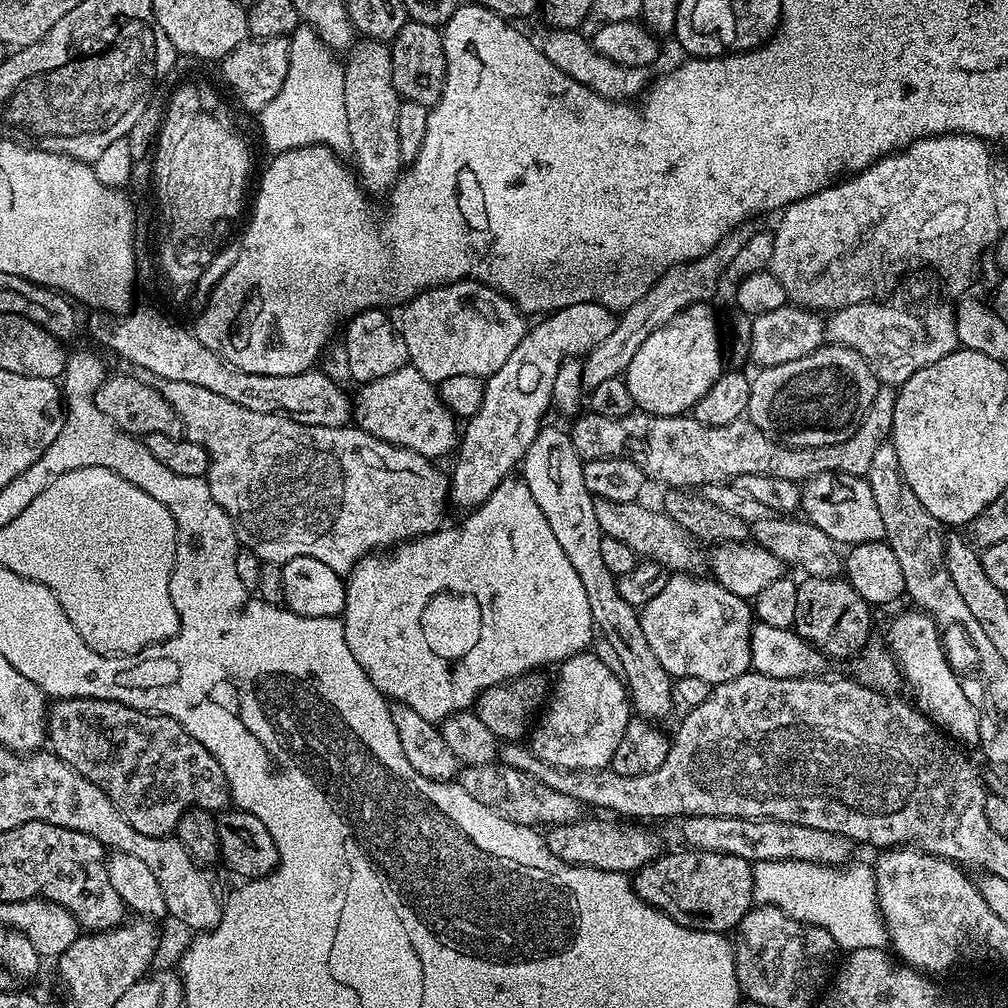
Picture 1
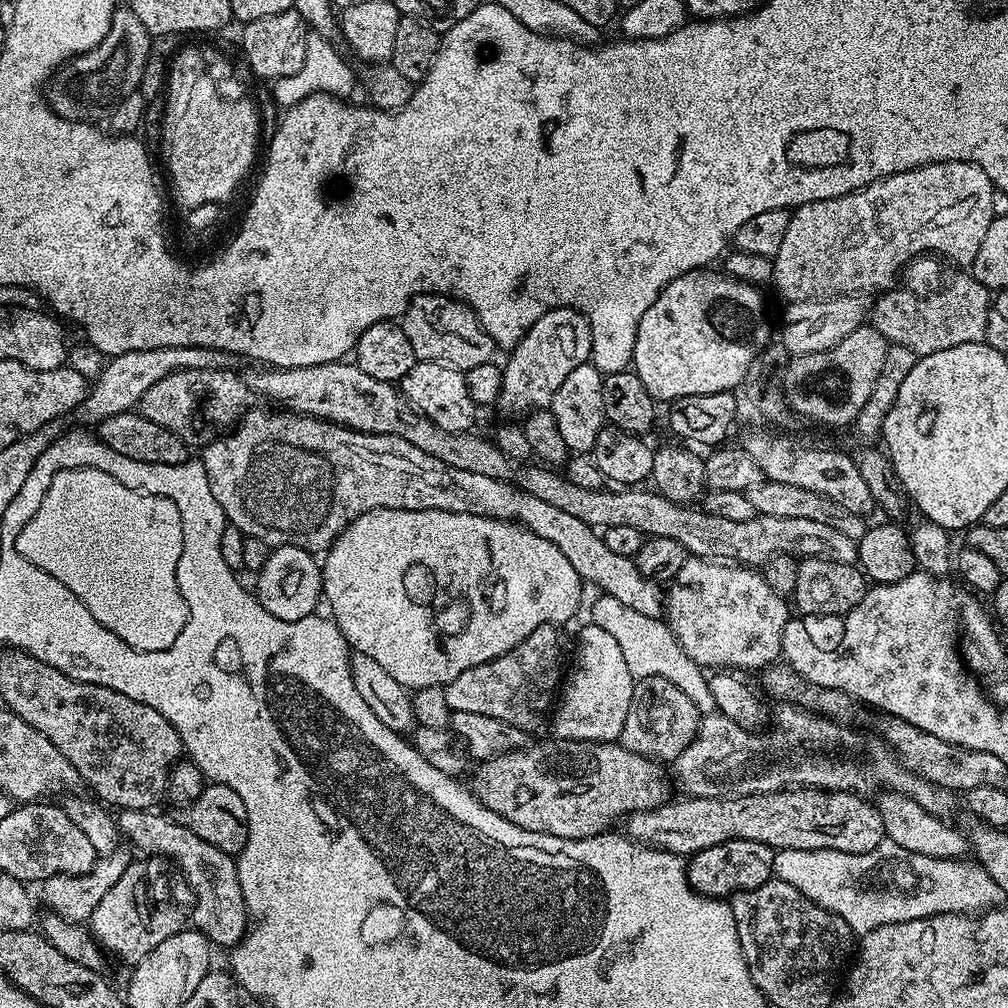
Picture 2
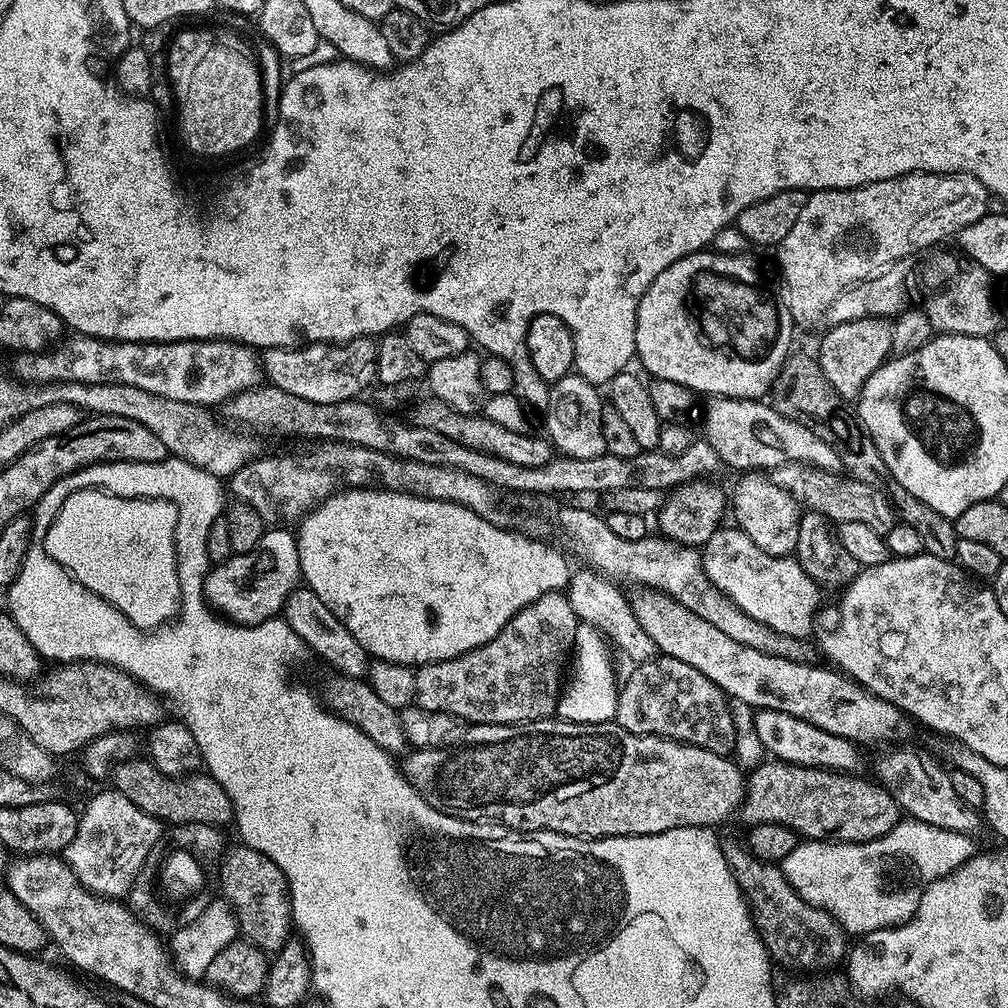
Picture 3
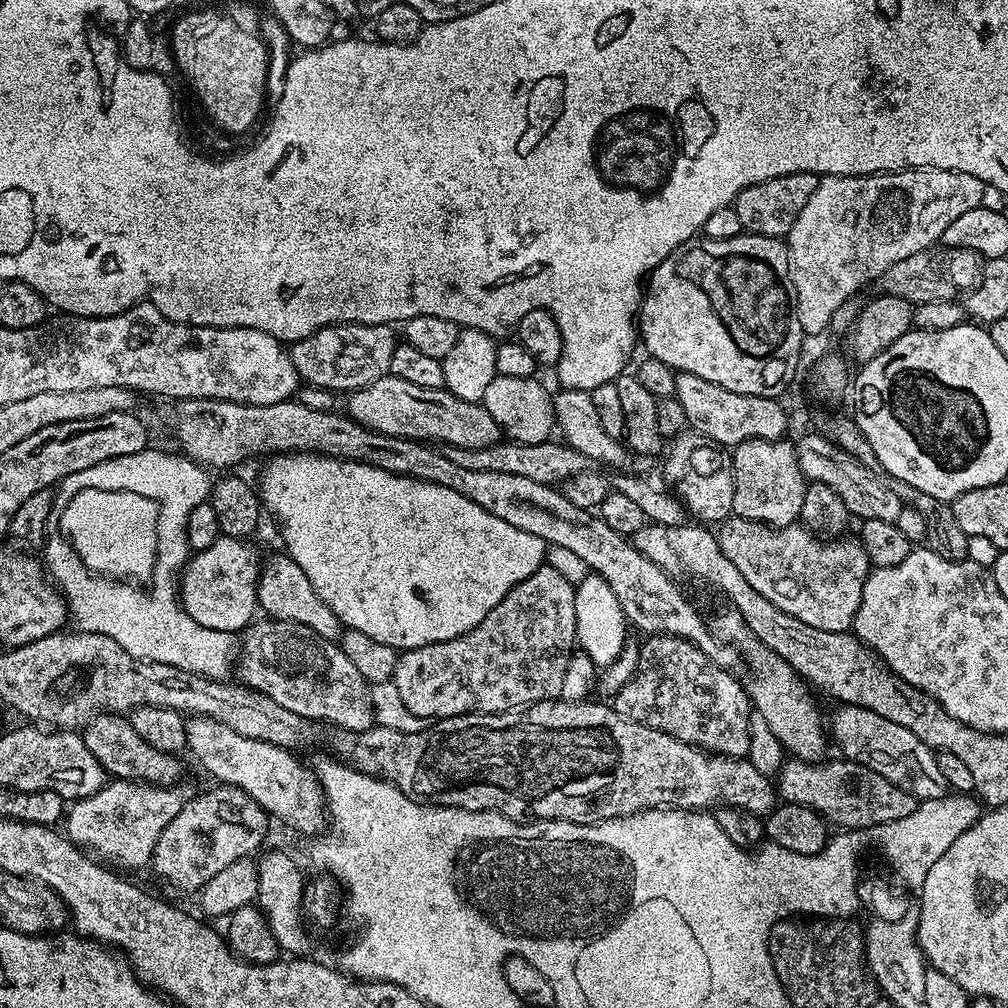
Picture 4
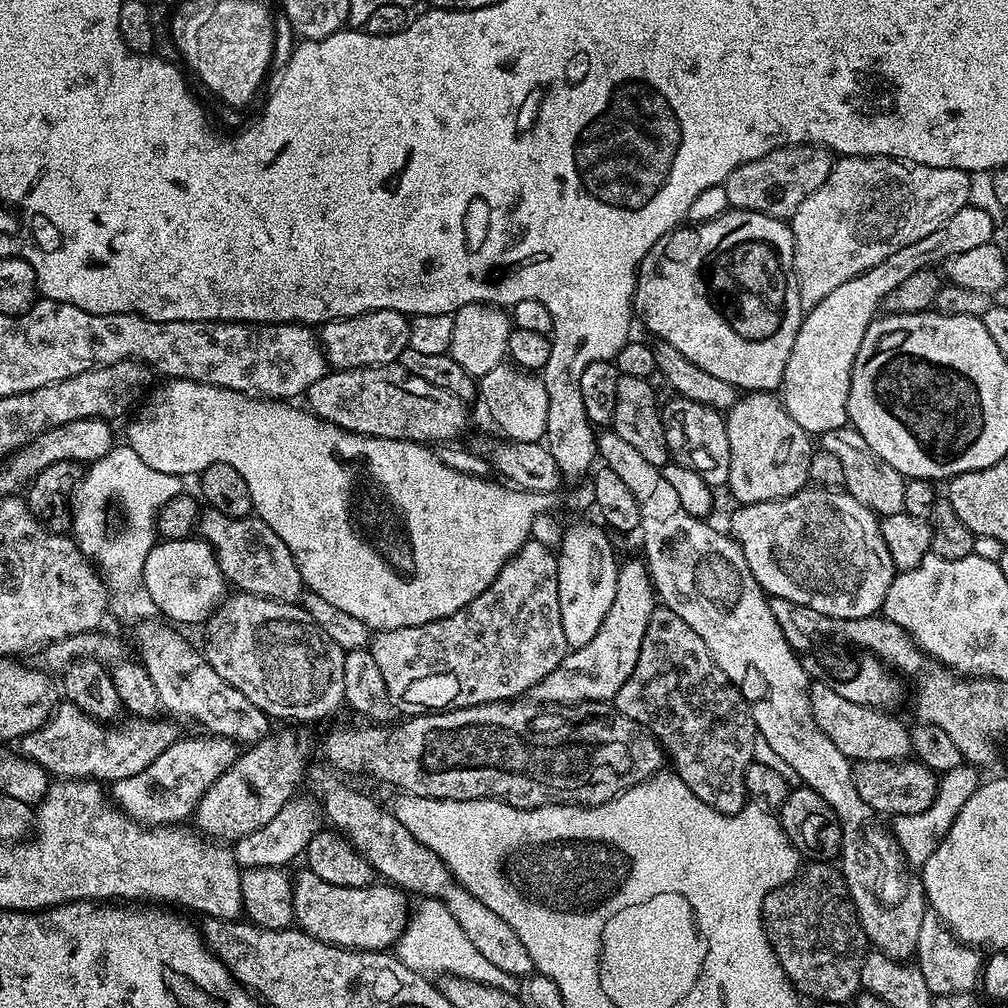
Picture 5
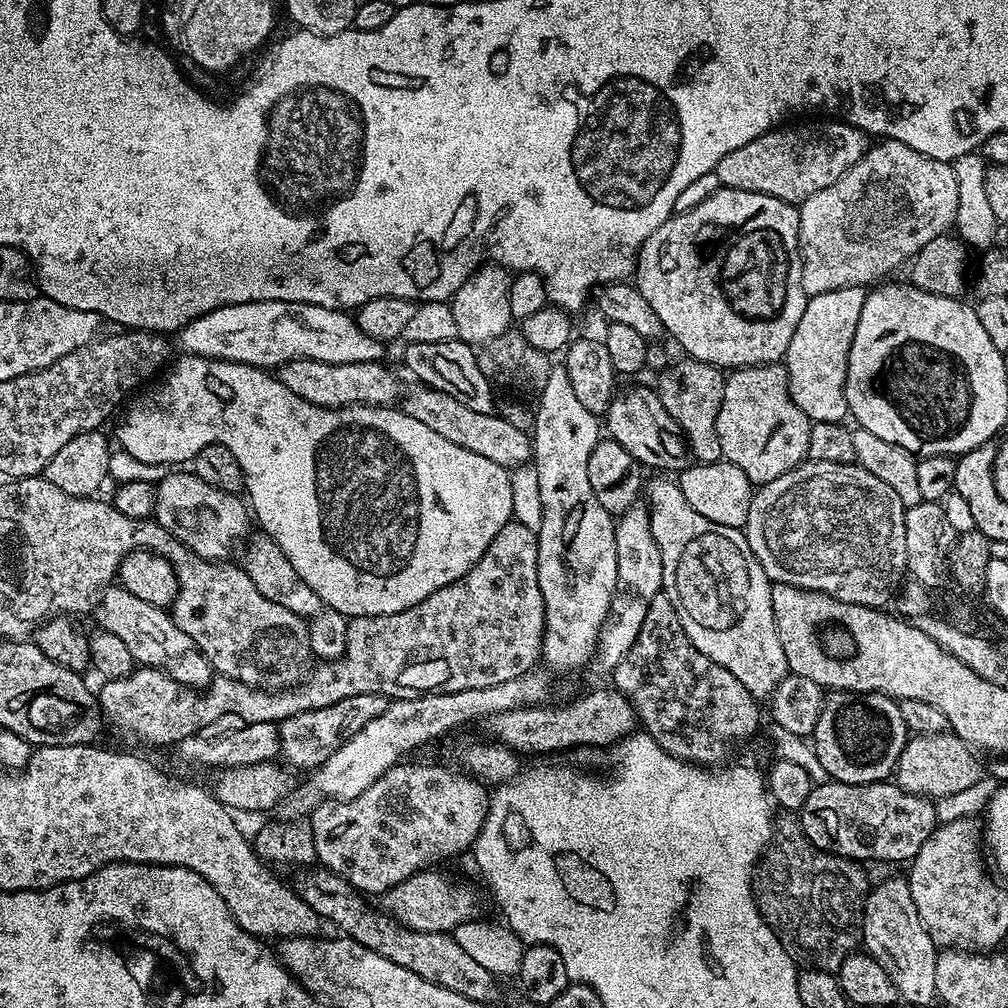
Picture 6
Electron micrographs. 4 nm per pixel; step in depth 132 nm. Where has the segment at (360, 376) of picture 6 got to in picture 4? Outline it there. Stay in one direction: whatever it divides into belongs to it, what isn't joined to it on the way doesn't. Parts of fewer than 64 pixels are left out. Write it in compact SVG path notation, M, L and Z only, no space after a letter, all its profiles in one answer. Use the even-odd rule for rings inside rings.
M391 374L378 377L372 384L356 389L347 398L347 415L357 424L378 434L430 444L456 445L460 449L486 449L499 443L502 438L500 426L482 403L462 400L445 388L411 385Z

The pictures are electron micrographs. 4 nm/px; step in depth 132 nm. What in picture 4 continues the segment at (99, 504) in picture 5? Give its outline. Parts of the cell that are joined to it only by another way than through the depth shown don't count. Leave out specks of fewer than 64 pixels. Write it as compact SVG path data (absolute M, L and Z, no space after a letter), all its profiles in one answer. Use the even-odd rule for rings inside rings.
M149 446L138 454L122 454L122 458L98 462L98 466L90 466L90 470L78 470L78 474L70 474L60 481L52 502L52 511L58 514L66 510L74 494L87 488L101 488L142 494L159 504L156 569L150 581L152 596L138 589L141 587L90 572L65 539L47 541L42 558L49 577L68 604L71 621L76 622L79 631L105 634L118 642L122 650L134 658L147 660L149 664L174 666L195 676L224 682L231 677L228 676L231 672L233 675L238 660L237 637L230 632L198 626L198 622L194 622L180 605L178 591L180 573L190 559L188 523L196 507L209 499L210 479L204 473L207 471L195 460L173 452L159 452L155 446Z

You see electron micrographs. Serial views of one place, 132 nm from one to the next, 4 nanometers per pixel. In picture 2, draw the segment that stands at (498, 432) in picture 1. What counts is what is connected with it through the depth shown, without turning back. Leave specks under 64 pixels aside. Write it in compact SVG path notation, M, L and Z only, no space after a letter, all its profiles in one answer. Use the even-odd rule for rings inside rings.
M549 308L546 314L536 317L534 326L507 353L508 365L505 363L502 368L504 377L498 408L519 414L547 409L570 370L589 363L591 355L592 331L586 317L574 308Z

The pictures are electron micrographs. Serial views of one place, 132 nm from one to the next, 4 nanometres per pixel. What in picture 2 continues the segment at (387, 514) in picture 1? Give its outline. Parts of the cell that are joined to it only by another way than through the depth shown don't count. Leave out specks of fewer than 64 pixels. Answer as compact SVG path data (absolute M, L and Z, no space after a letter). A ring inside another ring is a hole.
M348 428L348 446L350 446L350 462L338 462L334 464L334 478L332 480L322 480L320 482L320 494L318 494L318 488L316 488L316 496L312 494L306 502L306 494L298 494L298 496L266 496L266 494L272 494L268 492L266 486L258 486L258 488L252 488L250 490L250 484L240 484L242 480L242 470L232 470L232 466L222 466L222 464L216 464L214 462L214 454L210 451L210 454L202 454L202 463L206 470L206 478L210 478L210 490L214 493L214 498L218 498L218 506L222 506L224 511L225 521L231 527L236 528L242 533L244 537L253 536L258 538L262 542L266 542L270 546L279 546L282 544L289 544L290 546L298 546L304 548L307 552L313 554L323 553L325 550L331 548L333 542L340 537L340 531L348 525L354 518L358 518L362 514L366 514L370 510L375 508L393 508L394 510L446 510L447 512L461 512L462 514L474 514L475 516L485 516L491 520L511 520L514 524L520 524L523 528L528 528L534 534L538 534L538 538L546 538L546 542L554 542L554 546L558 546L558 550L562 550L562 555L566 558L566 562L570 562L570 566L574 566L576 573L580 575L581 581L587 582L588 580L592 584L597 584L601 593L613 596L619 602L622 602L622 606L630 607L632 610L638 611L640 614L648 615L650 618L661 619L666 612L666 596L662 591L661 585L654 580L647 580L642 573L638 570L635 559L630 556L623 556L622 554L614 554L606 546L603 535L597 529L591 528L586 522L582 522L582 518L574 518L574 514L566 514L566 510L558 510L558 506L550 506L550 502L542 502L542 498L534 498L534 494L530 494L526 490L516 487L511 480L499 480L498 478L489 478L487 474L473 474L470 470L458 470L458 466L446 466L446 462L441 462L438 458L434 458L434 454L426 454L426 450L418 450L418 446L414 446L410 442L406 442L406 438L398 438L397 436L375 436L372 432L356 432L353 428Z

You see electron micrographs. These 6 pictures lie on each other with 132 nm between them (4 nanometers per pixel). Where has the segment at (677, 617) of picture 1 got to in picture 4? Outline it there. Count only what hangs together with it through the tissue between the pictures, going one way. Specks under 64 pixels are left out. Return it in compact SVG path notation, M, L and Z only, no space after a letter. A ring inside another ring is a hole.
M735 514L719 525L718 539L722 554L730 558L730 562L738 568L738 574L742 574L742 578L746 578L746 582L750 582L750 586L758 594L762 594L762 598L774 602L778 610L798 618L798 622L806 622L806 626L818 626L818 630L846 632L851 629L870 571L868 555L859 539L821 539L799 523L785 528L769 528L766 524L759 524Z

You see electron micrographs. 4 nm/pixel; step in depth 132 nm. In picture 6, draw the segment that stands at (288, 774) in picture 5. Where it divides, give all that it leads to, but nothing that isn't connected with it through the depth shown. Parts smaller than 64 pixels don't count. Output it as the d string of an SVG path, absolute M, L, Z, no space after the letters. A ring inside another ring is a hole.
M354 694L350 698L342 698L342 702L334 702L334 706L322 706L318 710L300 712L296 716L287 716L285 720L279 721L278 727L282 733L280 738L280 753L283 763L288 766L292 764L312 764L319 766L334 754L358 730L362 730L368 722L374 722L386 711L390 703L389 697L378 694Z

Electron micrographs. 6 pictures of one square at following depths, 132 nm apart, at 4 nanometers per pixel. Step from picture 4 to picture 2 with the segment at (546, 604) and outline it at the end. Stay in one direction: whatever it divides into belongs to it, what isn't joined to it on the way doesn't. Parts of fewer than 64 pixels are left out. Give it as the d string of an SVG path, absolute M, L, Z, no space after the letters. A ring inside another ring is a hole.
M543 624L534 630L534 634L518 642L514 650L490 662L482 662L482 666L462 670L454 682L443 685L446 706L452 712L499 718L501 722L510 722L510 726L522 729L525 734L531 733L531 728L538 727L543 720L545 723L562 684L566 660L564 664L564 644L560 641L560 632L555 624Z

